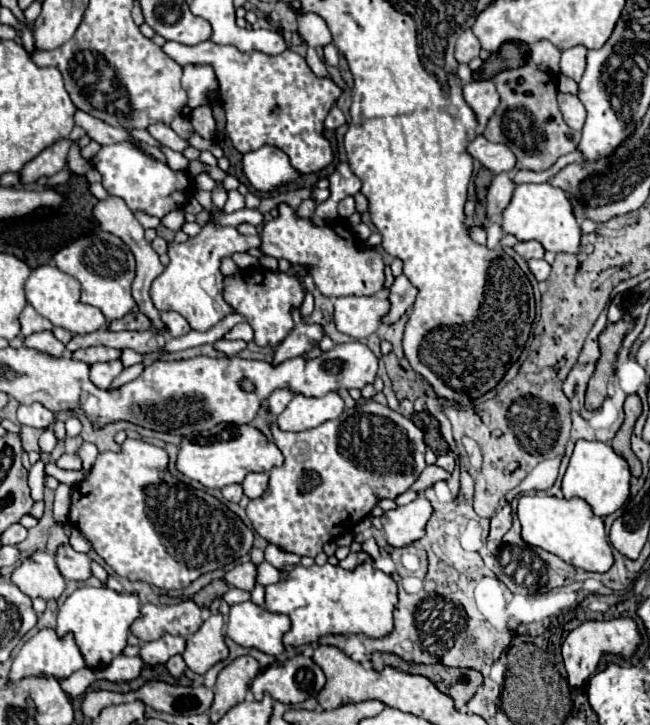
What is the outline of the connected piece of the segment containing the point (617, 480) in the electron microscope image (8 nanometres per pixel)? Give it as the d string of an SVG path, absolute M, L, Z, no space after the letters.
M580 439L570 457L570 465L562 479L562 493L566 499L580 497L584 499L598 517L608 517L618 511L630 497L630 469L628 463L614 453L608 443Z

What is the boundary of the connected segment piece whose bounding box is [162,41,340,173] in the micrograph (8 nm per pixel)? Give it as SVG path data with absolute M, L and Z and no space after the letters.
M168 41L162 49L182 67L208 65L214 69L219 99L226 111L226 131L230 127L228 137L240 153L260 149L262 145L278 147L290 157L290 165L298 173L316 173L332 163L334 153L322 131L340 89L332 79L316 77L304 57L290 49L276 57L258 51L242 53L232 45L216 45L212 41L202 41L194 47Z

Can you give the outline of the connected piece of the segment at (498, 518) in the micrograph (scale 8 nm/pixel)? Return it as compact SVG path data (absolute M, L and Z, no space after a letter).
M506 505L490 519L490 535L488 539L502 539L502 535L512 527L512 507Z

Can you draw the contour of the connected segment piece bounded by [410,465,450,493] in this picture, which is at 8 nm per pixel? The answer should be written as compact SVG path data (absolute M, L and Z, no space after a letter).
M428 465L422 473L420 473L420 477L416 479L416 483L410 487L412 491L416 491L416 493L422 493L422 491L426 491L428 487L432 487L436 481L446 481L450 477L450 473L446 471L446 469L442 469L442 467L438 467L438 465Z

